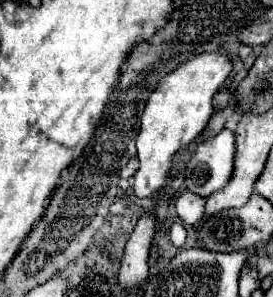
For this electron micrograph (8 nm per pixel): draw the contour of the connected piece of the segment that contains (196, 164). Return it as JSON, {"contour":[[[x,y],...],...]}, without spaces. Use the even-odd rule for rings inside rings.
{"contour":[[[223,130],[213,138],[201,142],[185,172],[185,184],[193,194],[207,198],[211,192],[223,188],[233,172],[235,136],[231,130]]]}

